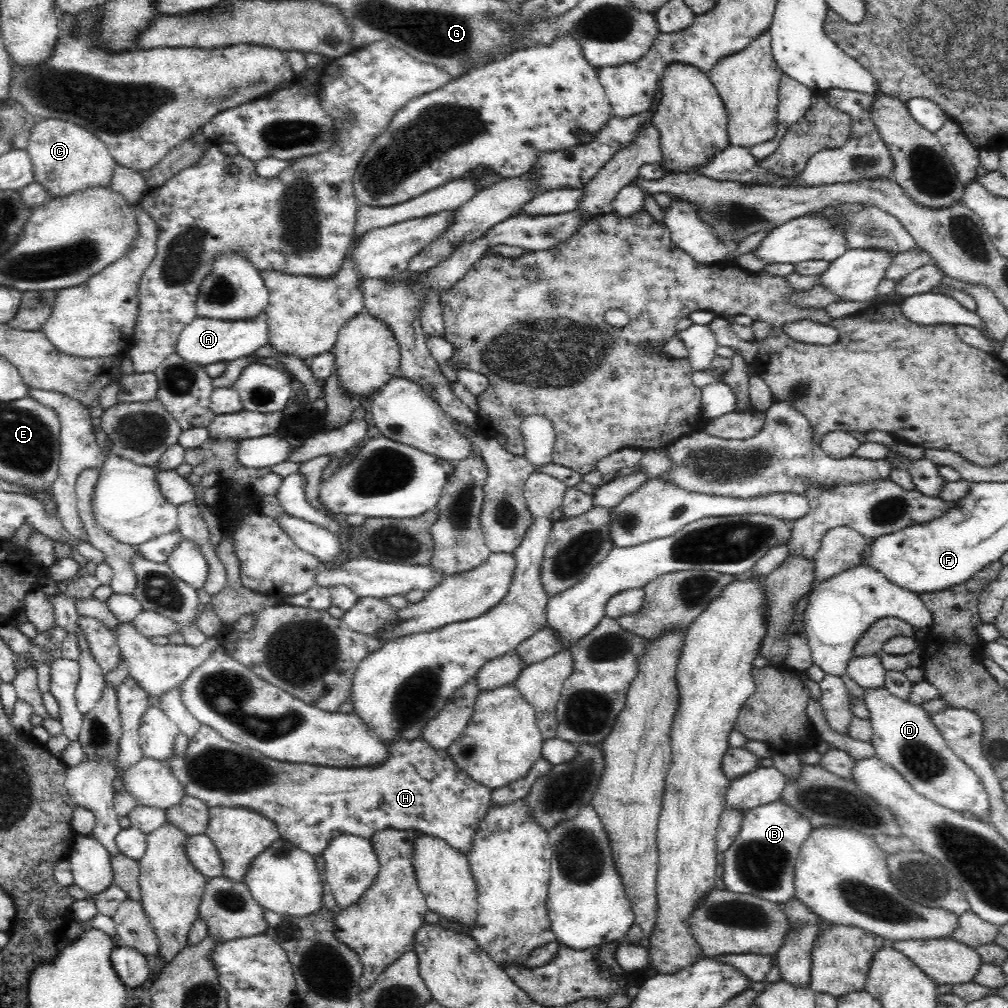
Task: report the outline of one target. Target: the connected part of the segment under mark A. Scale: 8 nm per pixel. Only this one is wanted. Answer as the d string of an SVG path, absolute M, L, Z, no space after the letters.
M262 310L254 318L236 318L236 320L222 320L221 318L202 318L197 316L187 324L180 333L176 354L179 354L186 362L208 366L216 362L230 362L242 357L248 357L262 346L268 345L268 317Z

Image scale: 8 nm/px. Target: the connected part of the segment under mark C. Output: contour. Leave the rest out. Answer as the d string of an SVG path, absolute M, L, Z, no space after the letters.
M60 118L35 121L26 145L34 167L34 181L42 184L51 199L69 196L90 186L109 186L117 162L104 142L83 126Z

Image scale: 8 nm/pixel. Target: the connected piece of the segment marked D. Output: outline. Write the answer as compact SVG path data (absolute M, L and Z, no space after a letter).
M888 689L867 690L866 705L870 711L873 735L870 743L878 758L894 769L914 790L940 806L961 813L968 810L979 821L989 822L989 794L978 776L946 744L932 716L923 706L895 698Z

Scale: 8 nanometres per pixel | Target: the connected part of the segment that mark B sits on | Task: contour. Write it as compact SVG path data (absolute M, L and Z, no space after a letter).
M781 799L747 811L736 840L720 860L720 874L725 888L777 904L794 898L795 862L812 829L808 818L798 814Z

